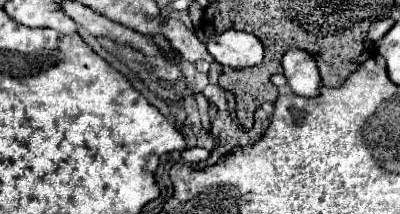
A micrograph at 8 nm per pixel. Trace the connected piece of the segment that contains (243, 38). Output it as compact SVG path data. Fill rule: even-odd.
M226 31L220 39L204 39L208 53L224 67L246 69L262 63L262 43L244 31Z

